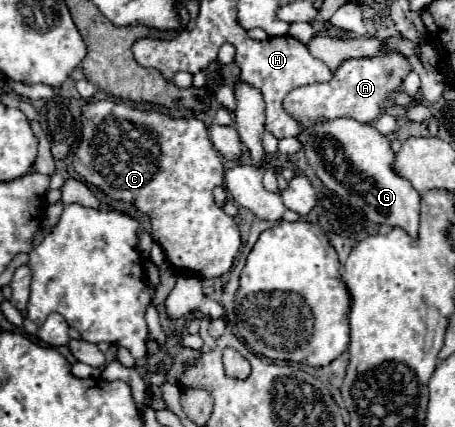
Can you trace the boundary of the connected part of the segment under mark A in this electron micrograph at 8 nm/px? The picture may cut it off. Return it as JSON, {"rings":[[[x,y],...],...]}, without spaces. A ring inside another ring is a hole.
{"rings":[[[390,52],[382,58],[362,58],[344,60],[328,84],[310,84],[304,88],[290,90],[284,98],[284,110],[296,118],[304,128],[312,126],[316,120],[334,118],[354,118],[358,122],[374,122],[382,114],[382,106],[390,102],[390,94],[400,88],[402,80],[410,72],[404,54]]]}

